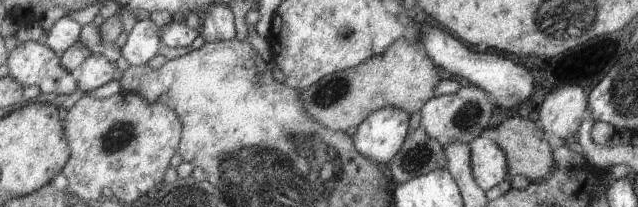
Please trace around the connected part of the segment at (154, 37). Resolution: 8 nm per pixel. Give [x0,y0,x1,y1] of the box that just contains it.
[121,20,163,66]

